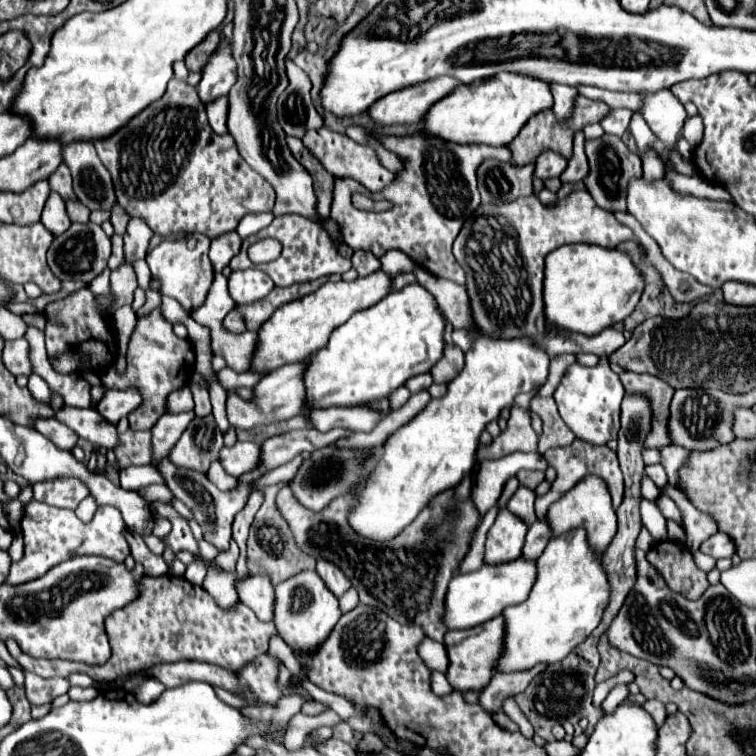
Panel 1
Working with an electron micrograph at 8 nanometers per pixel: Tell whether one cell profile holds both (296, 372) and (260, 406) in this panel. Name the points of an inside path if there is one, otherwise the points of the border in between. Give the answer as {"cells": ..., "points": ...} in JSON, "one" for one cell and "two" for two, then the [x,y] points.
{"cells":"one","points":[[273,384]]}

